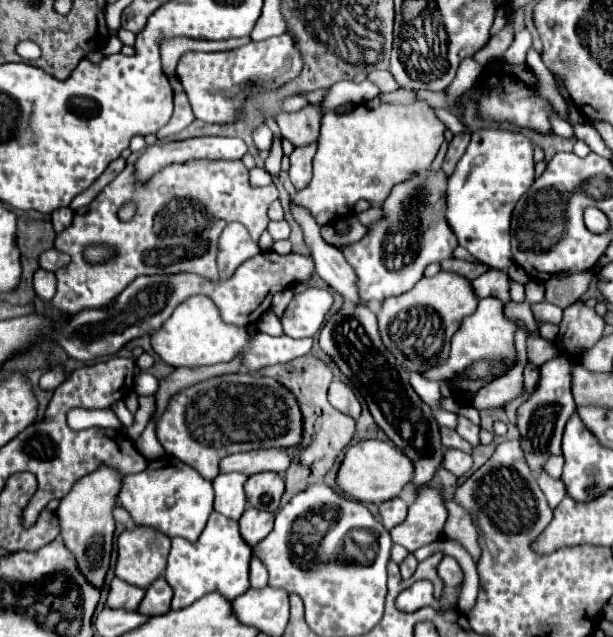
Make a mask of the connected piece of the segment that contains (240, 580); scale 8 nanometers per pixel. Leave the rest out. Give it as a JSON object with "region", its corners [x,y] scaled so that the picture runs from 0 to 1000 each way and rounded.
{"region":[[[347,802],[338,818],[338,827],[331,830],[331,837],[318,852],[305,852],[295,843],[282,846],[269,896],[269,909],[282,922],[279,956],[299,956],[347,928],[364,931],[364,937],[370,937],[374,943],[396,934],[409,922],[406,881],[409,881],[409,859],[396,849],[390,837],[390,821]]]}

